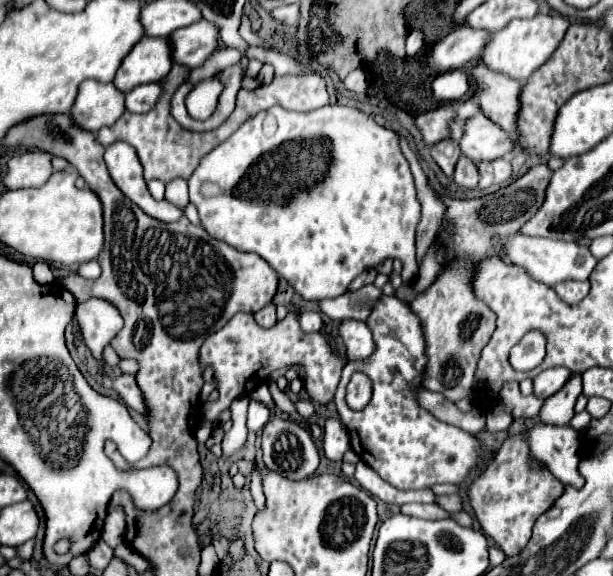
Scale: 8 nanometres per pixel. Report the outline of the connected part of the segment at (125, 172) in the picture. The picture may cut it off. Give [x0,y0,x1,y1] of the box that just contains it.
[104,143,182,221]

